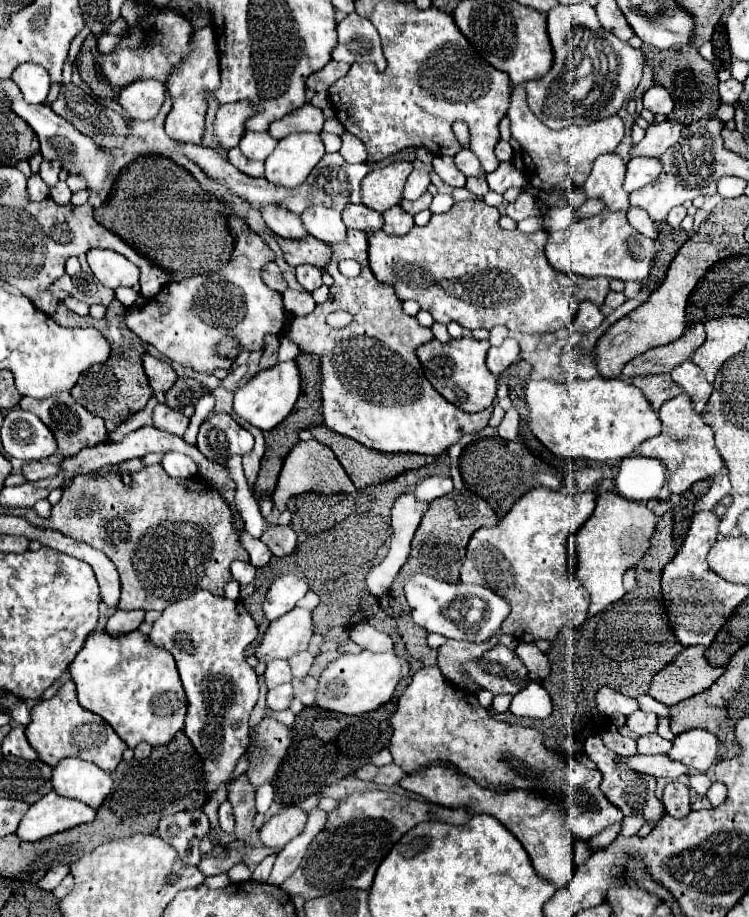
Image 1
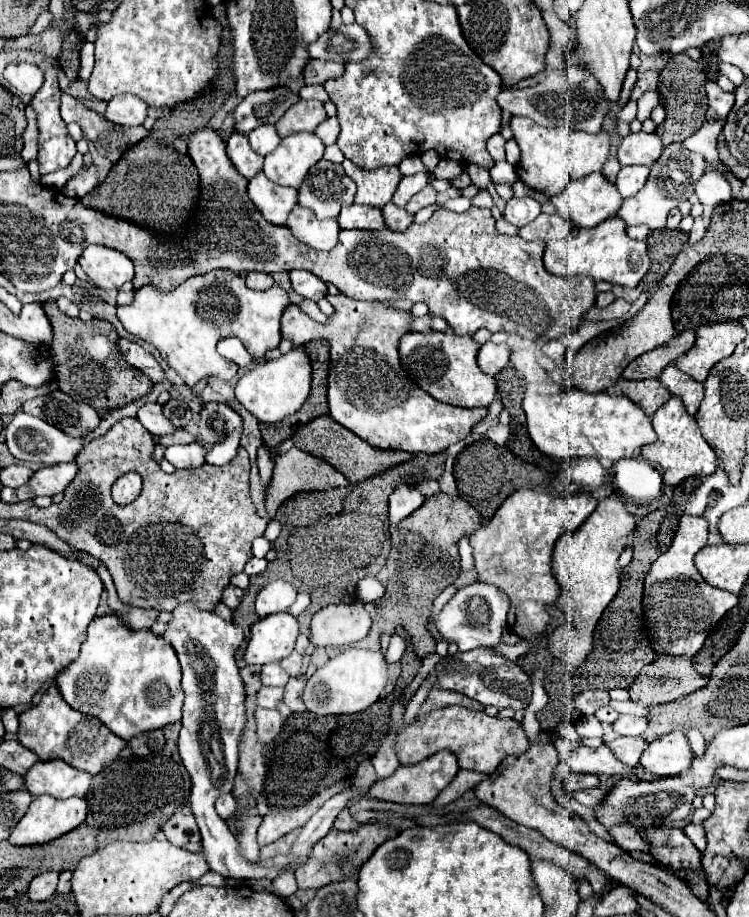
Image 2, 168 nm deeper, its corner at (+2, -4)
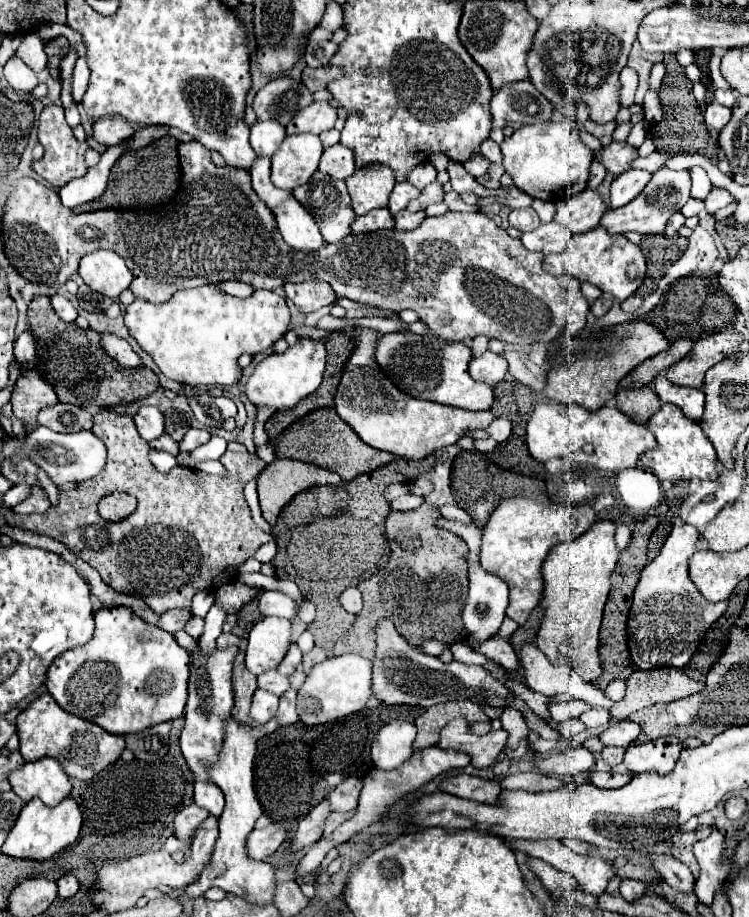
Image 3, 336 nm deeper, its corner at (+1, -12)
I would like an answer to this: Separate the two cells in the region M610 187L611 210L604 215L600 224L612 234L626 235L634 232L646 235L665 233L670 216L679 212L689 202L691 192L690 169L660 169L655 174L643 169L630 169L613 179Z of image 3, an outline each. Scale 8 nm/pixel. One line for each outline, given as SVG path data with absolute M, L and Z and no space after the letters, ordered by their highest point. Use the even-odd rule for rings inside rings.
M660 169L655 174L652 174L652 178L646 185L645 190L642 190L641 194L638 194L633 202L629 202L621 208L608 211L600 224L612 234L626 235L628 232L634 232L641 234L643 237L663 234L670 216L675 212L679 212L689 202L689 192L691 192L690 169Z
M630 169L613 179L610 187L611 209L618 209L633 202L645 190L652 178L651 172L643 169Z

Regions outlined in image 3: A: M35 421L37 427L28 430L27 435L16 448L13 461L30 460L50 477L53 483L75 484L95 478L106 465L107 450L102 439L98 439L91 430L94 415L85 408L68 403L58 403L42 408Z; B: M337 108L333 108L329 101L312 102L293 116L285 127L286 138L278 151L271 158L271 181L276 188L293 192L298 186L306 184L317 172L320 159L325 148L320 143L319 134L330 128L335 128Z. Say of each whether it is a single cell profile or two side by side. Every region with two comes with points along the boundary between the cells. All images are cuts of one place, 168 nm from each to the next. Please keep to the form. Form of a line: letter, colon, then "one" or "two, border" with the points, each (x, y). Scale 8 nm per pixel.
A: two, border (37, 425), (45, 425), (58, 432), (72, 432), (83, 429), (90, 431)
B: two, border (286, 135), (300, 132), (309, 132), (317, 135)

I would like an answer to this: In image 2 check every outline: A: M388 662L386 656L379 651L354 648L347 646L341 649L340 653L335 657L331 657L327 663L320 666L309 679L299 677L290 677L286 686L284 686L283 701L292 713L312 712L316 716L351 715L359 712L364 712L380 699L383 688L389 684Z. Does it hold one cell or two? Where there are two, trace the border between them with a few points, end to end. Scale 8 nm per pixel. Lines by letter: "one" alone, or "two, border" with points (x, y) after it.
A: two, border (306, 679), (301, 694), (306, 710)

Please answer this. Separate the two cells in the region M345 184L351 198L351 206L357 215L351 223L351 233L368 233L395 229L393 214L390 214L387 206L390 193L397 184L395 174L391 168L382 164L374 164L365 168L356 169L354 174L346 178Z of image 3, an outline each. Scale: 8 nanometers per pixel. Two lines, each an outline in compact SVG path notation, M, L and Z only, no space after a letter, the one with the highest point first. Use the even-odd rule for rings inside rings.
M374 164L356 169L354 174L346 178L345 184L352 209L360 216L377 208L387 208L390 193L397 181L391 168Z
M377 208L367 214L357 216L350 228L353 234L384 231L395 229L395 221L388 208Z

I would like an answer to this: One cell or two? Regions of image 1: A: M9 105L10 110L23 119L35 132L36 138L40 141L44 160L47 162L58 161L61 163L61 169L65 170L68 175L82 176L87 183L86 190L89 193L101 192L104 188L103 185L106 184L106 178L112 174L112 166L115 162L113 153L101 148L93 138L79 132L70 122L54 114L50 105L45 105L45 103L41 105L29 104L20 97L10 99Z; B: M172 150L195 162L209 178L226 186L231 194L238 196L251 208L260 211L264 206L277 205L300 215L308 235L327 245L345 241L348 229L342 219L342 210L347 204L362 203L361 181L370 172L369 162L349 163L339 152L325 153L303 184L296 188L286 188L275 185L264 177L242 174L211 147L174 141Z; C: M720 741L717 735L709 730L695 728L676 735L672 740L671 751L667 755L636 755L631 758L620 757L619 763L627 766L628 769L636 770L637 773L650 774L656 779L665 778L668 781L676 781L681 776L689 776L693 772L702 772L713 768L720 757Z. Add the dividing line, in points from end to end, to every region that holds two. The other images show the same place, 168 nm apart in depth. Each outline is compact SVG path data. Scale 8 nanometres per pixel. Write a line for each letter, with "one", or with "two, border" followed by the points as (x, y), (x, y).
A: one
B: two, border (341, 212), (327, 205), (314, 204), (309, 205), (301, 215)
C: two, border (665, 756), (680, 761), (693, 771)

